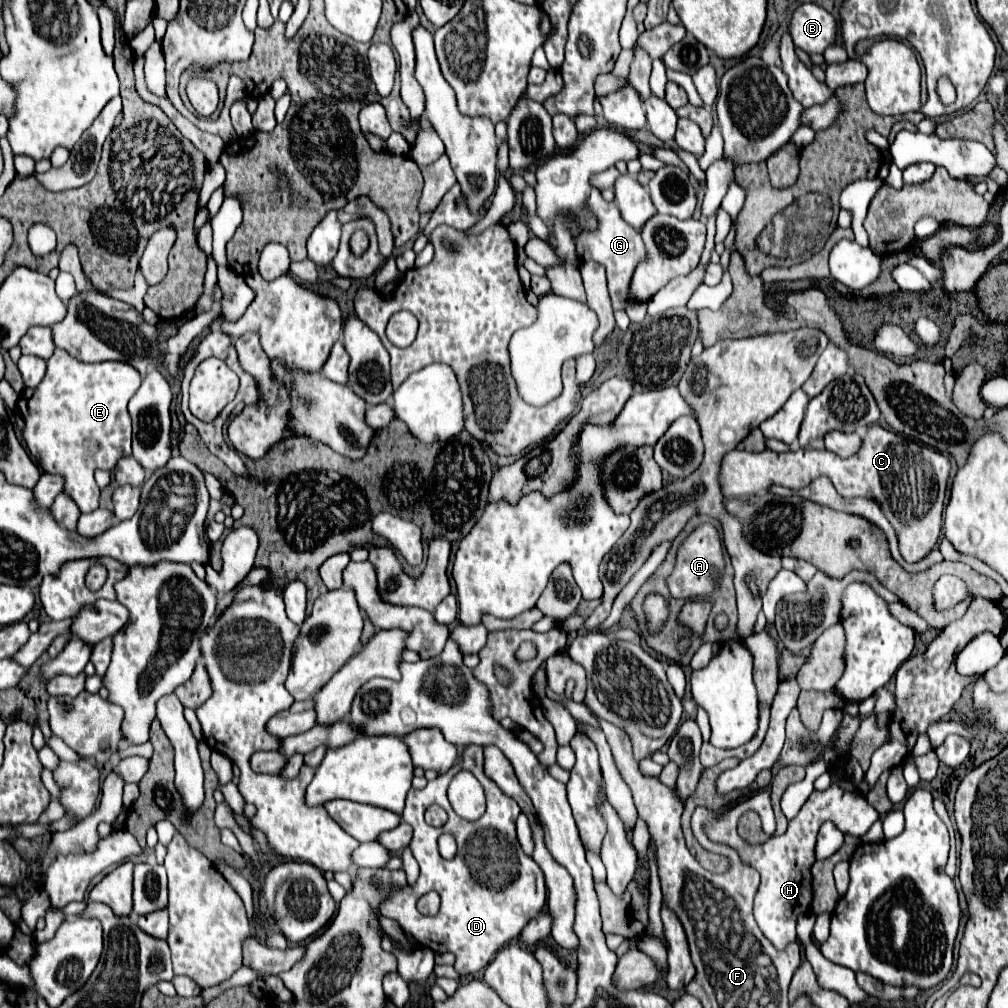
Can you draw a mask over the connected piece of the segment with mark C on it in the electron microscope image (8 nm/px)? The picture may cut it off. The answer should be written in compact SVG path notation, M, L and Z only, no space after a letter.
M878 424L868 428L862 448L850 458L838 458L828 450L812 448L784 454L776 454L772 450L764 450L758 454L746 450L726 452L720 466L720 490L726 498L752 496L768 490L772 484L798 490L808 486L814 478L822 474L830 476L840 496L868 496L880 504L884 516L896 530L898 548L906 562L918 562L928 552L932 552L942 530L944 498L950 482L950 460L940 452L918 446L916 442Z

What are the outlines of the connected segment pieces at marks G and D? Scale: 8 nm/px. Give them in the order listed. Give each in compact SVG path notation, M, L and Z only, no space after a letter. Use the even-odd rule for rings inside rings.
M592 190L592 196L588 200L588 206L598 216L600 226L596 228L596 232L582 232L578 236L576 244L578 244L580 260L594 260L594 262L598 262L598 264L602 264L606 268L606 274L608 274L608 290L610 290L610 296L612 296L614 310L626 308L630 304L630 300L628 300L628 294L630 294L628 284L630 284L632 272L634 272L636 264L640 260L644 260L644 256L646 256L644 242L640 240L640 234L630 224L624 222L624 218L618 212L618 206L614 202L606 202L600 196L600 190Z
M468 746L462 754L462 762L454 764L444 776L430 780L422 790L412 788L408 792L402 820L414 828L410 848L420 864L420 874L414 886L392 890L390 896L380 904L380 914L398 920L402 930L420 946L430 948L436 954L456 954L454 968L462 976L486 968L494 954L512 942L520 930L546 906L544 874L532 856L522 852L516 840L514 824L518 814L518 804L510 796L504 796L504 792L500 792L500 788L484 776L482 746ZM460 770L470 770L480 780L488 802L484 816L476 822L458 818L446 796L452 776L456 776ZM432 804L438 804L448 812L448 820L440 828L434 828L424 820L424 810ZM444 832L452 832L456 836L458 854L454 860L444 860L436 850L436 840ZM430 890L440 894L440 910L434 916L424 916L416 910L416 902Z

